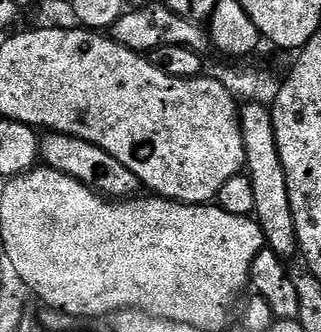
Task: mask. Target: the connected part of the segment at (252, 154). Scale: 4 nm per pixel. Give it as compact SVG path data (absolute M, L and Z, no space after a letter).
M244 102L239 107L239 111L242 144L246 148L246 160L244 164L250 184L254 184L255 220L260 226L265 247L275 252L282 259L292 260L292 257L297 257L300 245L298 244L298 232L294 228L294 212L290 212L290 192L286 188L286 172L282 168L282 156L278 156L278 140L274 132L272 111L267 106L252 102Z

